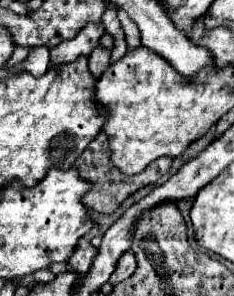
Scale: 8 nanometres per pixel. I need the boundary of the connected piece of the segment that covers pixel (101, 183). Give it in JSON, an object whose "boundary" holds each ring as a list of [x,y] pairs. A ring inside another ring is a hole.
{"boundary":[[[101,131],[101,133],[95,137],[95,141],[91,141],[89,147],[87,147],[87,149],[79,155],[79,159],[75,161],[75,167],[79,169],[79,175],[81,175],[83,179],[95,183],[95,187],[83,197],[83,203],[85,203],[89,209],[95,209],[95,211],[99,211],[99,213],[113,213],[113,211],[125,201],[125,197],[129,197],[131,193],[139,191],[139,189],[145,187],[145,185],[157,183],[157,179],[163,177],[163,175],[169,171],[171,163],[173,163],[171,157],[159,157],[159,159],[155,159],[153,163],[149,163],[149,165],[145,167],[145,171],[127,177],[127,175],[123,175],[123,173],[113,165],[113,161],[111,161],[111,149],[109,149],[109,139],[107,139],[107,137],[103,135],[103,131]]]}

